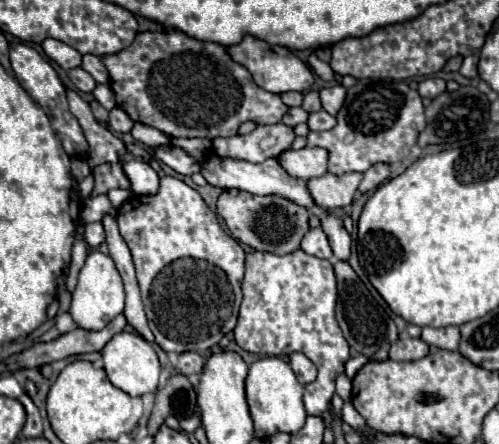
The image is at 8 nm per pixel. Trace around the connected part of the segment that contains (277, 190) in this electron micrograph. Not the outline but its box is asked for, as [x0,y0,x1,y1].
[202,156,320,210]

